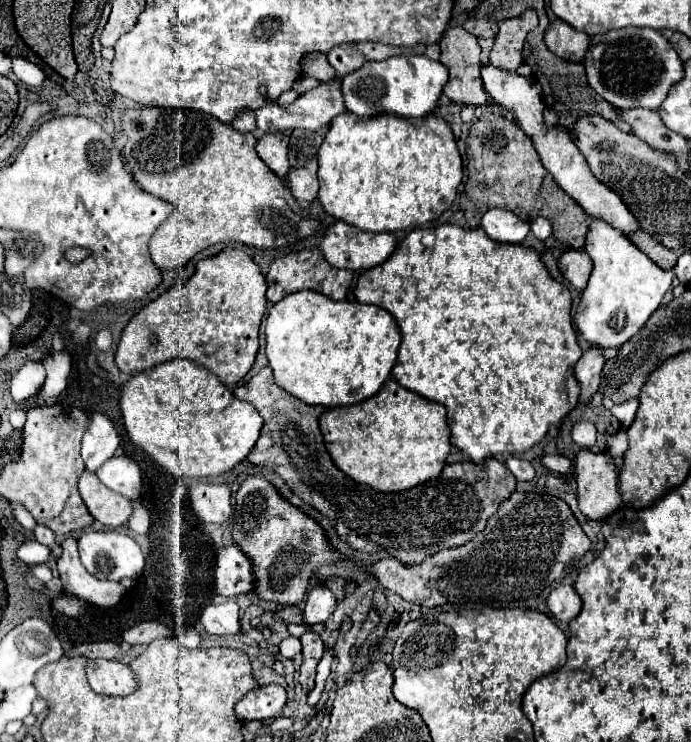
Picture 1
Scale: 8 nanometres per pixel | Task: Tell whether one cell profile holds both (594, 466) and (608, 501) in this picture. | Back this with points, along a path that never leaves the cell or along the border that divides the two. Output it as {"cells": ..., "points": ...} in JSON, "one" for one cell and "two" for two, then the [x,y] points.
{"cells":"one","points":[[604,480]]}

